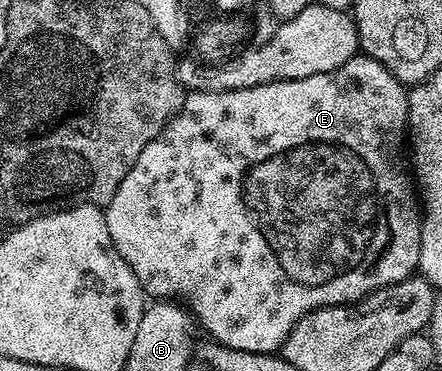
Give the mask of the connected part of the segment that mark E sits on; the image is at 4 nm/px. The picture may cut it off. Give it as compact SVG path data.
M359 54L359 55L356 55L356 56L354 56L354 57L352 57L352 58L351 58L351 59L350 59L350 60L349 60L349 61L348 61L348 62L344 62L344 66L340 66L340 67L339 67L339 68L337 68L337 70L336 70L336 71L335 71L335 72L325 72L325 73L324 73L324 74L312 74L312 75L311 75L311 76L309 76L309 77L308 77L308 78L296 78L296 79L295 79L295 80L273 80L273 81L272 81L272 82L268 82L268 83L267 83L267 84L260 84L260 85L258 85L258 86L248 86L248 87L247 87L247 88L237 88L237 89L236 89L236 90L224 90L224 91L223 91L223 92L212 92L212 91L209 91L209 90L194 90L194 91L191 91L191 92L190 92L190 93L189 93L189 95L187 95L187 96L186 96L186 97L185 97L185 99L183 99L183 101L182 101L182 108L181 108L181 109L180 109L180 110L179 110L179 112L177 112L177 114L175 114L175 116L174 116L174 117L172 117L172 118L171 118L171 120L170 120L170 121L168 121L168 123L167 123L167 124L166 124L166 129L164 129L164 130L163 130L163 131L162 131L162 133L160 133L160 135L158 135L158 137L157 137L157 138L156 138L156 139L154 139L154 140L153 140L153 141L152 141L152 142L148 142L148 146L144 146L144 150L143 150L143 151L142 151L142 153L141 153L141 154L140 154L140 158L136 158L136 162L135 162L135 163L134 163L134 165L133 165L133 166L132 166L132 170L128 170L128 174L124 174L124 182L120 182L120 186L119 186L119 187L118 187L118 189L117 189L117 190L116 190L116 194L112 194L112 198L111 198L111 199L110 199L110 203L109 203L109 204L107 204L107 205L105 205L105 208L104 208L104 215L105 215L105 218L106 218L106 225L107 225L107 226L108 226L108 234L109 234L109 235L110 235L110 237L111 237L111 238L112 238L112 242L113 242L113 243L114 243L114 249L115 249L115 250L117 250L117 252L118 252L118 253L119 253L119 254L120 254L120 258L124 258L124 262L128 262L128 266L129 266L129 267L130 267L130 269L131 269L131 270L132 270L132 274L136 274L136 278L137 278L137 279L138 279L138 281L139 281L139 282L140 282L140 286L141 286L141 287L142 287L142 291L143 291L143 293L145 293L145 295L146 295L146 296L147 296L147 297L150 297L150 296L154 296L154 297L150 297L150 298L177 298L177 299L178 299L178 300L179 300L179 301L181 301L181 303L182 303L182 304L183 304L183 305L185 305L185 307L186 307L186 308L187 308L187 309L188 309L188 311L189 311L189 313L190 313L190 315L191 315L191 317L193 317L193 319L194 319L194 320L195 320L195 321L197 321L197 323L198 323L198 324L199 324L199 325L200 325L200 328L201 328L201 331L202 331L202 328L203 328L203 330L204 330L204 331L206 331L206 332L207 332L207 334L208 334L208 335L210 335L210 336L207 336L207 337L209 337L209 339L210 339L210 340L211 340L211 341L213 341L213 343L216 343L216 344L222 344L222 345L224 345L224 347L226 347L226 348L231 348L231 349L232 349L232 350L244 350L244 351L245 351L245 352L264 352L264 353L267 353L267 354L274 354L274 353L277 353L277 352L278 352L278 351L279 351L279 349L281 349L281 347L282 347L282 343L283 343L283 342L285 342L285 340L286 340L286 338L287 338L287 336L288 336L288 334L289 334L289 333L290 333L290 331L292 331L292 330L293 330L293 329L294 329L294 327L295 327L295 326L296 326L296 322L300 322L300 318L301 318L301 317L302 317L302 316L303 316L303 315L304 315L304 314L308 314L308 313L309 313L309 312L311 312L311 311L312 311L312 310L316 310L316 309L317 309L317 308L326 308L326 307L328 307L328 306L329 306L329 304L349 304L349 303L350 303L350 301L351 301L351 300L359 300L359 299L360 299L360 298L361 298L361 296L367 296L367 295L368 295L368 293L369 293L369 292L374 292L374 291L376 291L376 289L378 289L378 288L383 288L383 287L384 287L384 286L388 286L388 285L389 285L389 284L395 284L395 283L396 283L396 282L400 282L400 281L401 281L401 280L406 280L406 279L408 279L408 278L409 278L409 276L413 276L413 275L415 275L415 272L416 272L416 269L417 269L417 267L418 267L418 259L419 259L419 258L420 258L420 234L421 234L421 233L422 233L422 218L421 218L421 215L420 215L420 204L419 204L419 201L418 201L418 200L417 200L417 199L416 199L416 188L415 188L415 185L414 185L414 184L413 184L413 183L412 183L412 176L411 176L411 173L410 173L410 172L409 172L409 171L408 171L408 160L407 160L407 157L406 157L406 160L405 160L405 158L404 158L404 157L402 157L402 148L403 148L403 152L404 152L404 145L405 145L405 144L406 144L406 143L407 143L407 140L408 140L408 121L409 121L409 118L410 118L410 115L409 115L409 114L408 114L408 92L407 92L407 89L406 89L406 88L405 88L405 87L404 87L404 86L403 86L403 84L401 84L401 82L399 82L399 80L397 80L397 78L396 78L396 77L395 77L395 76L394 76L394 75L393 75L393 74L391 74L391 72L390 72L390 71L389 71L389 70L388 70L388 69L386 69L386 68L385 68L385 66L384 66L384 65L383 65L383 64L381 64L381 63L380 63L380 62L376 62L376 61L375 61L375 60L374 60L374 59L373 59L373 58L371 58L371 57L370 57L370 56L368 56L368 55L365 55L365 54Z

